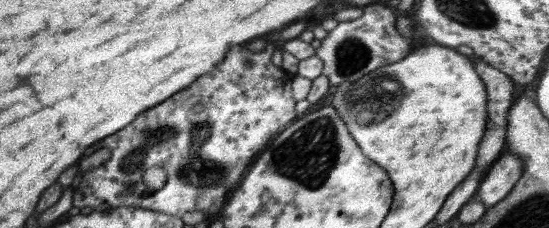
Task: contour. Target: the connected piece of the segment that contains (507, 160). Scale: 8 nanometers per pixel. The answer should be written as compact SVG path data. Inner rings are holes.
M504 151L482 177L478 188L481 203L489 208L503 200L521 178L523 171L522 158Z

